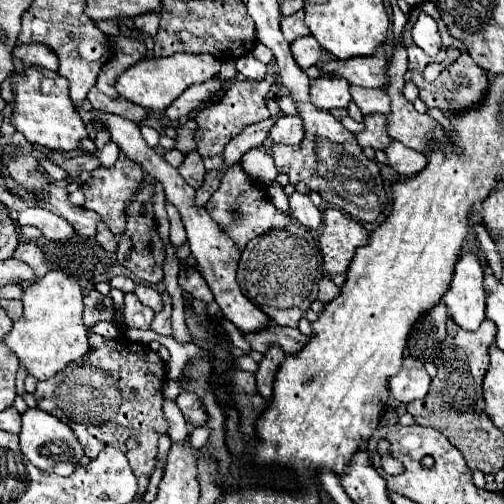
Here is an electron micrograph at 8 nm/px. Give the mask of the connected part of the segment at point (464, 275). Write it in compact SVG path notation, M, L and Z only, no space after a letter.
M468 252L464 254L454 270L454 278L450 284L448 294L444 294L444 302L450 308L450 316L466 330L476 330L482 320L486 318L486 292L484 292L484 262L478 258L478 254Z

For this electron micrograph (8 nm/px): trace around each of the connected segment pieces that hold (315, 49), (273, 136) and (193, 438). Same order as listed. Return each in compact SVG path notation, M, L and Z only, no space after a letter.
M308 34L308 36L302 36L302 38L298 38L298 40L294 40L292 42L292 54L294 54L294 60L300 64L300 68L310 68L310 66L314 66L316 62L318 62L318 58L320 58L320 44L318 44L318 40L312 36L312 34Z
M280 116L274 124L274 128L270 130L270 140L276 144L300 144L304 136L302 130L302 120L298 116Z
M200 426L190 434L190 442L194 448L202 448L210 438L210 428L208 426Z

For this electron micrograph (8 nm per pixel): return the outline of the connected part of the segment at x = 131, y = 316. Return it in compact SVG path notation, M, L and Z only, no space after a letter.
M126 294L124 298L124 322L128 328L140 328L140 330L148 330L150 322L154 318L154 312L146 306L140 304L140 300L134 294Z

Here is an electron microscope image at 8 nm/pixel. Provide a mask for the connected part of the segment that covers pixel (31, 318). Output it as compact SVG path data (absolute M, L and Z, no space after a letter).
M50 270L34 286L24 290L22 302L24 314L18 322L14 322L10 334L6 336L6 344L18 356L28 374L38 380L48 380L68 362L88 352L88 330L82 324L84 292L74 276L60 270Z

